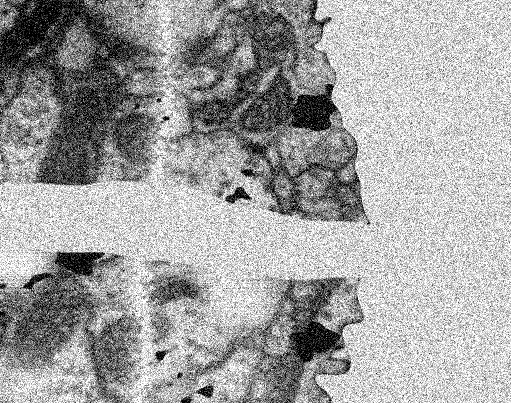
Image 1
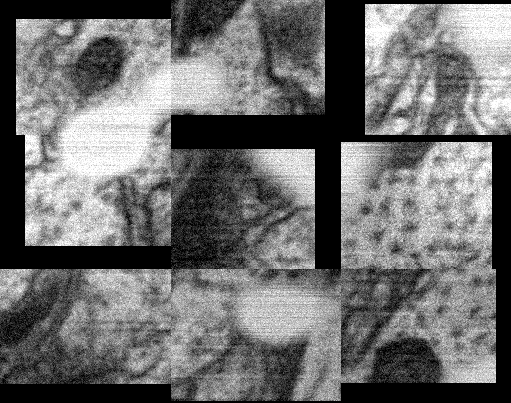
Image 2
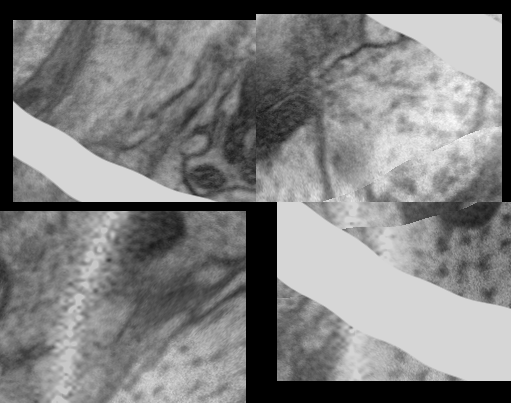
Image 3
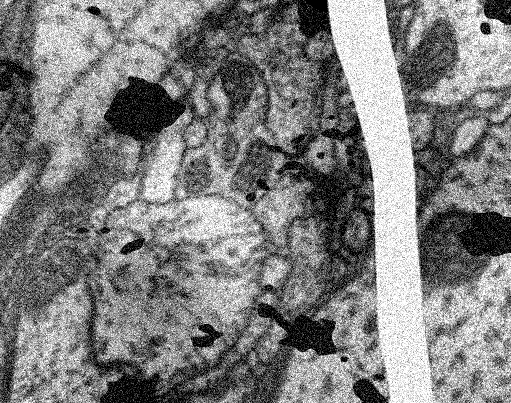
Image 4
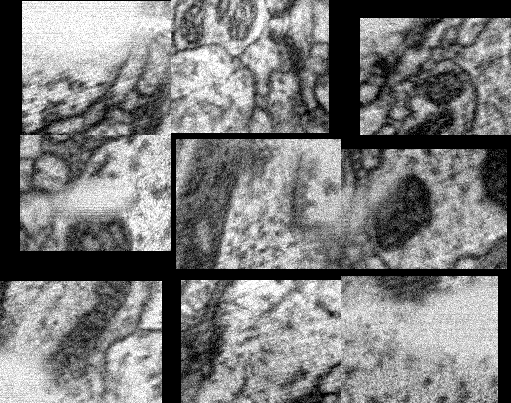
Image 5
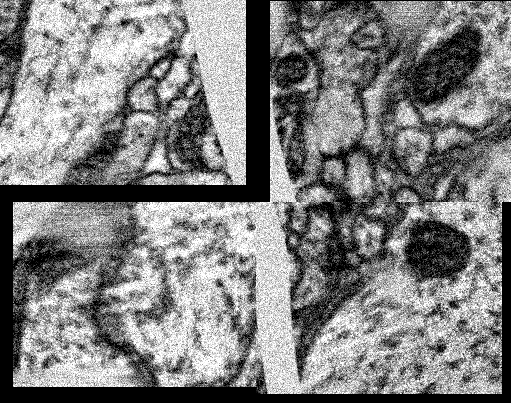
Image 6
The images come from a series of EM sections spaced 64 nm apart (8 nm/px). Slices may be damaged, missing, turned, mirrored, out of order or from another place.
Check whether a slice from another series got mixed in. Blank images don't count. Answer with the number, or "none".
none

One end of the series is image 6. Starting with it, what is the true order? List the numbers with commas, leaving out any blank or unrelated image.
6, 5, 4, 3, 2, 1

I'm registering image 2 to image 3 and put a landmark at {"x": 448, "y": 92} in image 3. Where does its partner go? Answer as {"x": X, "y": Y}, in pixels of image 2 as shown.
{"x": 93, "y": 222}

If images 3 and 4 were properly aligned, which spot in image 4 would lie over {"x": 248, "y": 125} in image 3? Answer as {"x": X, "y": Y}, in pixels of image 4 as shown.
{"x": 238, "y": 121}

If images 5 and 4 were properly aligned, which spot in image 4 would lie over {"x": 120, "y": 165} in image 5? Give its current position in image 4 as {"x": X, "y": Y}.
{"x": 474, "y": 178}

